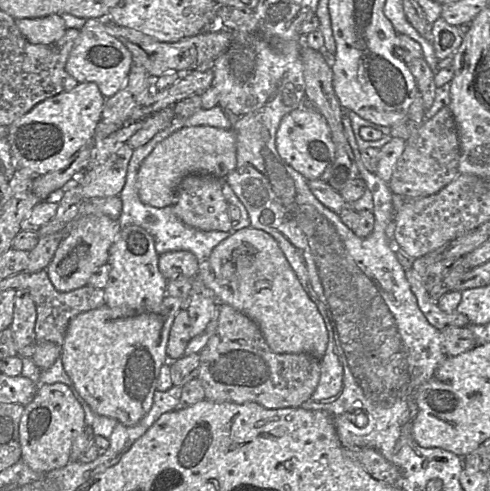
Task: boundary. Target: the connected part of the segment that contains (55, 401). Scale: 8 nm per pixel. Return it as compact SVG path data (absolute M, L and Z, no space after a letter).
M62 383L40 384L33 400L24 406L19 422L21 460L36 472L66 466L74 439L86 429L82 402L74 390Z

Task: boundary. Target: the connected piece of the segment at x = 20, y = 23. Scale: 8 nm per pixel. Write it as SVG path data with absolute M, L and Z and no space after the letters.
M58 14L16 19L16 25L28 42L44 45L58 41L67 29L63 18Z

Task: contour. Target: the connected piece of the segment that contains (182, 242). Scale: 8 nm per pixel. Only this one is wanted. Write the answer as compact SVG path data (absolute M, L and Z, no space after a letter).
M153 136L146 144L133 149L133 154L128 164L126 181L119 197L122 201L122 211L119 217L120 230L130 225L137 225L145 229L154 240L155 249L158 255L166 252L188 251L195 255L199 264L205 262L212 250L230 233L221 231L202 231L190 227L181 222L174 213L172 206L155 208L143 203L137 190L137 172L142 161L158 144Z

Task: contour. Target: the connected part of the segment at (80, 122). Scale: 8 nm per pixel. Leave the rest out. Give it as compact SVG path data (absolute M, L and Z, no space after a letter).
M94 82L78 83L73 89L61 92L36 104L8 126L7 140L16 169L30 174L45 175L63 167L70 158L93 138L101 118L106 98Z

